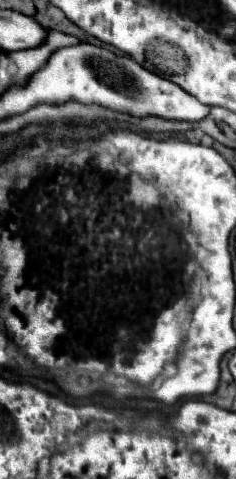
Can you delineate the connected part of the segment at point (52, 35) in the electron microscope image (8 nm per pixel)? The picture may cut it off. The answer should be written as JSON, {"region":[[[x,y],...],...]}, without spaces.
{"region":[[[49,30],[49,38],[47,38],[45,46],[67,46],[67,44],[73,44],[73,36]]]}

